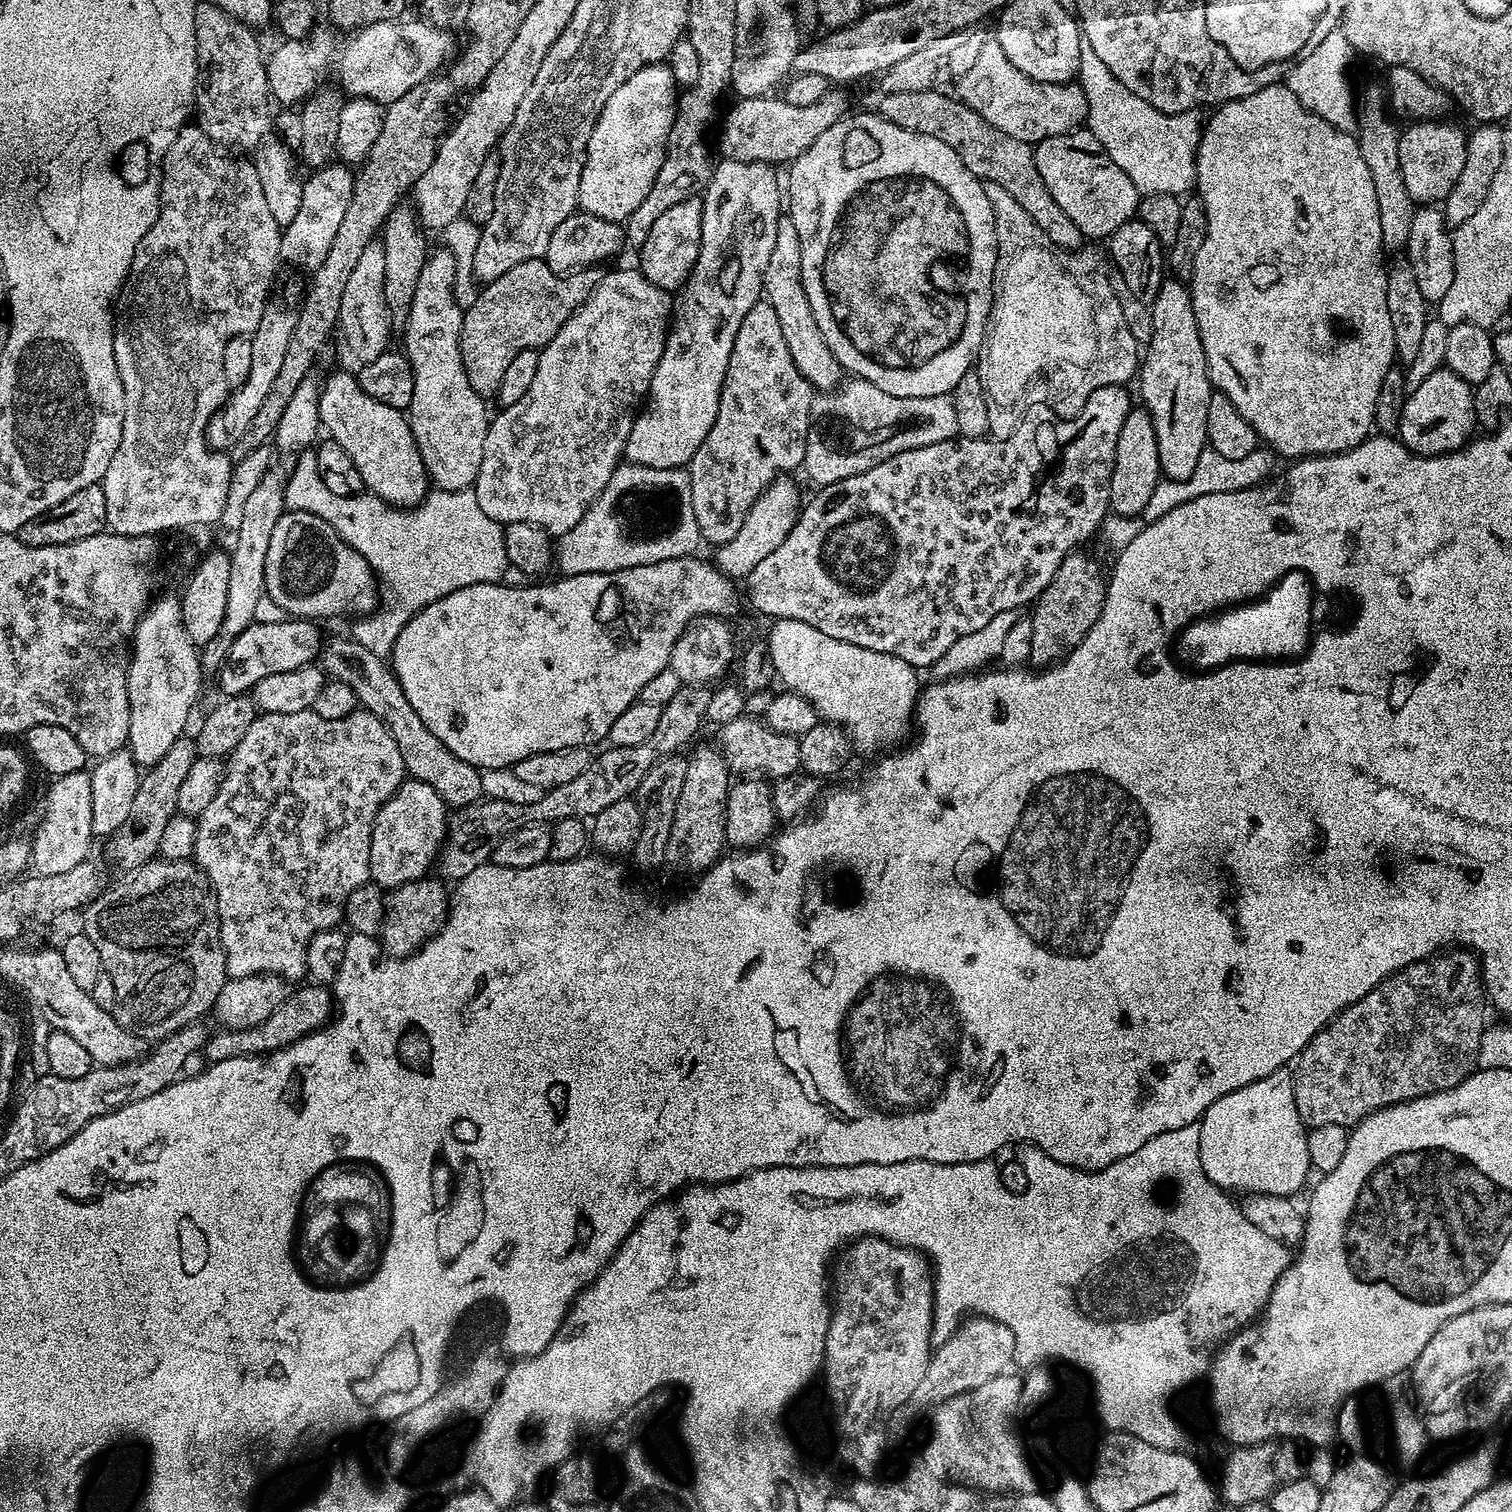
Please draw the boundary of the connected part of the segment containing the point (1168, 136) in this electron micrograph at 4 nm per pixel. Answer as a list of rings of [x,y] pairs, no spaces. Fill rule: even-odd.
[[[1083,39],[1080,42],[1078,83],[1086,94],[1087,131],[1098,138],[1106,154],[1110,154],[1114,166],[1125,172],[1126,178],[1134,182],[1141,196],[1170,194],[1179,197],[1180,192],[1195,185],[1196,151],[1205,125],[1199,111],[1158,111],[1150,106],[1150,102],[1138,98],[1134,90],[1122,86],[1122,82],[1118,82],[1118,78],[1114,78],[1114,74],[1110,74],[1107,66],[1098,59],[1098,54],[1094,54],[1090,42]]]

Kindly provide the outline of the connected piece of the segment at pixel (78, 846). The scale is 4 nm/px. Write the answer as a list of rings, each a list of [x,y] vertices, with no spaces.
[[[87,771],[57,776],[47,785],[43,815],[40,816],[36,837],[32,842],[31,867],[37,876],[63,874],[89,859],[94,843],[90,826],[90,780]]]

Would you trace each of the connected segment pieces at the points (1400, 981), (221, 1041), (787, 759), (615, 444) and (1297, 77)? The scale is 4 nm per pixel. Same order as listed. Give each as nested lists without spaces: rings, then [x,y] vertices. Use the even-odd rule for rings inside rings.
[[[1452,950],[1447,954],[1437,954],[1426,960],[1417,960],[1415,964],[1406,966],[1401,972],[1395,972],[1381,982],[1370,994],[1363,996],[1356,1004],[1344,1009],[1323,1032],[1319,1032],[1310,1043],[1300,1051],[1294,1064],[1294,1098],[1298,1106],[1298,1114],[1309,1129],[1324,1126],[1338,1126],[1351,1129],[1365,1120],[1371,1112],[1387,1108],[1389,1104],[1404,1104],[1407,1100],[1417,1100],[1420,1096],[1432,1096],[1435,1092],[1450,1090],[1458,1086],[1477,1071],[1480,1058],[1480,1039],[1484,1036],[1486,1021],[1484,1021],[1484,1004],[1486,1008],[1486,993],[1482,979],[1482,964],[1471,951]]]
[[[305,983],[303,986],[305,988],[300,988],[297,990],[289,991],[288,997],[286,998],[286,1002],[282,1002],[282,1006],[278,1006],[278,1010],[274,1010],[274,1014],[270,1014],[270,1018],[266,1018],[266,1022],[258,1022],[258,1026],[250,1026],[249,1028],[224,1028],[223,1030],[218,1030],[220,1032],[213,1031],[211,1035],[209,1035],[208,1040],[206,1043],[204,1043],[203,1049],[202,1049],[202,1056],[205,1056],[205,1061],[207,1061],[208,1064],[217,1064],[218,1062],[222,1062],[226,1058],[238,1058],[239,1056],[263,1056],[269,1052],[277,1052],[279,1048],[285,1048],[286,1046],[290,1046],[294,1042],[298,1042],[301,1040],[302,1037],[308,1036],[312,1032],[317,1032],[319,1028],[323,1028],[325,1024],[329,1023],[331,1021],[333,1015],[334,1015],[334,996],[331,991],[328,992],[326,989],[323,988],[320,984],[308,984]]]
[[[745,714],[734,718],[734,722],[719,725],[718,732],[720,732],[718,747],[724,753],[728,771],[737,777],[767,778],[775,782],[786,776],[797,775],[801,771],[799,739],[770,730],[763,719]]]
[[[635,267],[620,268],[617,272],[607,273],[605,271],[601,275],[599,284],[592,289],[587,300],[560,327],[558,334],[554,334],[554,338],[550,338],[547,346],[539,349],[538,371],[534,373],[534,382],[531,384],[530,390],[526,390],[526,394],[522,394],[522,398],[518,398],[518,402],[514,402],[514,406],[500,408],[497,416],[495,413],[491,417],[486,434],[486,446],[482,446],[482,466],[478,470],[478,478],[474,485],[478,506],[482,506],[485,514],[490,514],[490,518],[494,518],[501,526],[512,523],[534,524],[544,529],[552,538],[565,536],[570,530],[574,530],[574,526],[578,526],[578,522],[582,522],[586,510],[590,510],[590,506],[598,498],[598,494],[602,494],[602,490],[606,490],[606,482],[610,482],[614,470],[619,468],[622,463],[624,447],[630,438],[632,422],[638,415],[642,401],[647,397],[648,387],[654,378],[654,370],[662,358],[662,350],[668,341],[670,321],[673,315],[673,297],[666,290],[654,286],[654,282],[650,282]]]
[[[1334,31],[1326,34],[1326,38],[1315,46],[1306,57],[1299,57],[1286,72],[1288,89],[1302,102],[1306,110],[1310,110],[1318,118],[1334,126],[1337,132],[1355,133],[1358,128],[1358,100],[1352,97],[1352,80],[1348,71],[1352,68],[1354,53],[1350,42],[1346,42],[1346,34]]]

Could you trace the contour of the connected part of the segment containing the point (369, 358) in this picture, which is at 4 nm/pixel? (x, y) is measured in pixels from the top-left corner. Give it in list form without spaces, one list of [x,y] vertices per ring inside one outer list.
[[[373,242],[358,257],[342,293],[338,332],[344,335],[353,358],[360,364],[374,362],[374,358],[389,351],[388,339],[394,335],[394,329],[390,310],[386,306],[386,254],[383,243]]]

